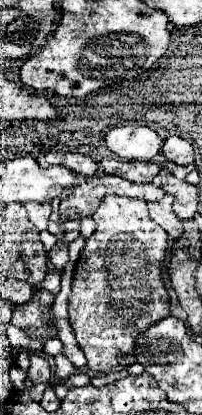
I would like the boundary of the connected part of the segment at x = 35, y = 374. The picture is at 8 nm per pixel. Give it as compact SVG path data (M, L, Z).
M32 354L30 356L30 368L28 368L28 374L32 378L34 384L48 384L52 380L52 368L48 364L46 358L38 356L38 354Z

